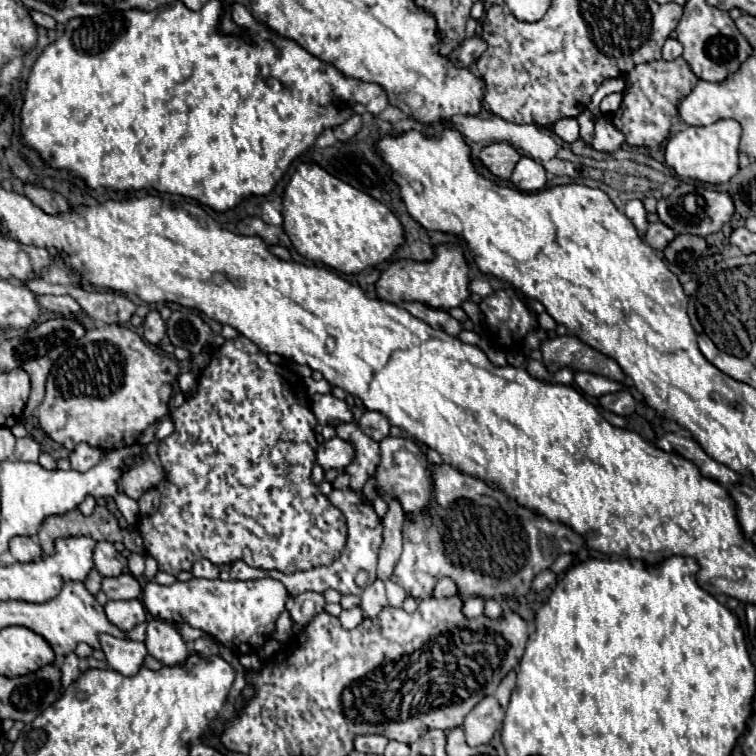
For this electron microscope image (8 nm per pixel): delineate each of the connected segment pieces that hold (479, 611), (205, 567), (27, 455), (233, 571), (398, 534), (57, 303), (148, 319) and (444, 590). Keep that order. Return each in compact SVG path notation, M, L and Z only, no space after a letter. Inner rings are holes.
M478 597L464 599L462 611L464 611L466 617L478 617L478 615L482 615L484 612L484 599L478 599Z
M202 559L202 561L194 563L194 567L192 567L192 573L194 573L194 577L218 579L218 575L220 575L220 569L218 569L214 563L210 563L208 559Z
M24 437L24 439L18 439L18 441L16 441L14 459L38 463L38 455L40 455L40 445L38 445L32 437Z
M236 561L230 567L230 575L232 575L232 579L260 579L260 577L264 577L264 571L248 567L244 561Z
M392 501L388 507L386 517L382 519L384 525L384 543L380 547L380 559L378 559L378 579L386 581L390 579L394 565L402 553L402 525L404 525L404 513L398 501Z
M44 295L44 297L38 297L38 301L42 307L48 307L50 311L60 313L62 317L72 317L72 315L78 315L82 311L80 305L70 295L62 295L62 297Z
M152 309L146 317L144 317L144 325L142 325L142 333L144 339L152 345L158 345L162 341L162 337L166 335L166 325L160 317L160 313L156 309Z
M440 579L436 589L434 589L436 597L450 597L450 595L456 595L456 593L458 593L458 585L452 579Z

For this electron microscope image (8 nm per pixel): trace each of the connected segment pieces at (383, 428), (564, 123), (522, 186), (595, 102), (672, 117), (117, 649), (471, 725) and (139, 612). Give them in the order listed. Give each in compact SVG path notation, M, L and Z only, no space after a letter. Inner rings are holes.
M366 411L366 413L360 417L358 427L360 427L368 437L372 437L374 441L382 441L382 439L388 437L388 433L390 433L390 421L386 419L386 415L376 413L376 411Z
M560 119L554 123L552 131L564 141L564 143L574 143L578 139L578 133L580 133L580 127L578 127L578 121L576 119Z
M522 157L512 173L512 183L520 189L520 191L540 191L546 185L546 169L542 167L542 163L530 159L530 157Z
M610 79L610 81L604 81L604 83L598 87L598 91L594 93L594 99L592 99L592 103L588 105L588 109L590 109L594 115L598 115L598 113L600 113L600 109L598 109L600 101L602 101L606 95L616 93L616 91L622 91L622 89L624 89L624 81L622 81L622 79Z
M682 57L666 63L666 61L652 61L644 65L636 65L625 80L630 87L624 91L619 109L610 115L612 125L626 136L628 145L634 147L654 147L668 137L670 127L678 121L676 119L676 105L678 101L692 91L698 77L690 71Z
M100 635L100 643L102 651L106 653L108 665L122 675L136 675L148 657L146 645L138 641L124 641L112 635Z
M484 697L464 719L464 733L466 733L466 743L470 747L486 745L494 733L496 727L504 719L504 709L498 705L494 697Z
M138 599L130 601L108 601L104 605L106 617L110 623L114 623L122 631L134 629L138 623L146 619L146 609Z

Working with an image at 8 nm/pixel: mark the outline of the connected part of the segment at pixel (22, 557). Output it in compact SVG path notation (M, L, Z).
M14 537L10 541L10 553L20 563L42 559L42 549L38 547L38 541L34 541L32 537Z

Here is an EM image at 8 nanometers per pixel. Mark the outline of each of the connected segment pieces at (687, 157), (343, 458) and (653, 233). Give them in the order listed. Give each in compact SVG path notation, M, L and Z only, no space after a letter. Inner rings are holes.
M722 119L708 127L686 127L668 139L666 165L674 169L678 177L688 177L712 185L728 183L738 173L738 141L740 123L734 119Z
M334 437L330 441L324 441L316 449L316 463L328 471L328 469L344 469L354 457L354 449L348 441L342 441L340 437Z
M652 223L652 225L648 225L648 229L646 229L646 233L644 233L644 241L646 241L652 249L656 249L656 251L664 251L664 247L666 247L674 237L676 237L676 233L674 233L670 227L662 225L662 223Z

